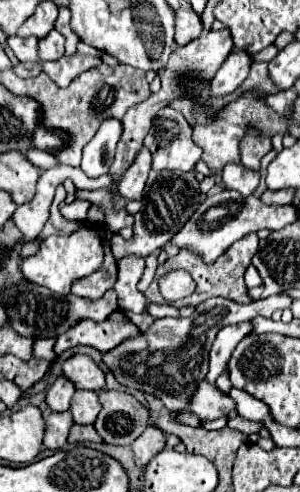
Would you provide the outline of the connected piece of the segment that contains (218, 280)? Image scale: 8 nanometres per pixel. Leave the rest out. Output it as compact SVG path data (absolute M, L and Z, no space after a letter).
M251 233L251 235L245 235L245 239L239 239L237 243L233 243L233 247L229 247L229 251L225 251L225 255L221 255L215 263L205 263L201 259L201 255L197 255L195 251L189 251L187 247L185 249L179 249L179 253L175 257L169 257L163 265L157 267L157 275L155 275L155 281L149 285L149 289L145 291L145 297L151 301L151 303L165 303L165 299L161 297L159 293L159 287L157 287L157 279L161 275L165 275L167 271L173 271L173 269L185 269L193 281L197 283L197 289L193 295L185 297L185 299L179 299L179 301L173 301L171 305L175 307L183 307L183 305L201 305L203 301L211 299L211 297L225 297L225 299L231 299L231 301L237 301L237 303L249 303L249 295L247 295L247 285L243 281L243 273L245 269L251 265L251 257L255 255L259 247L259 237L257 233Z

